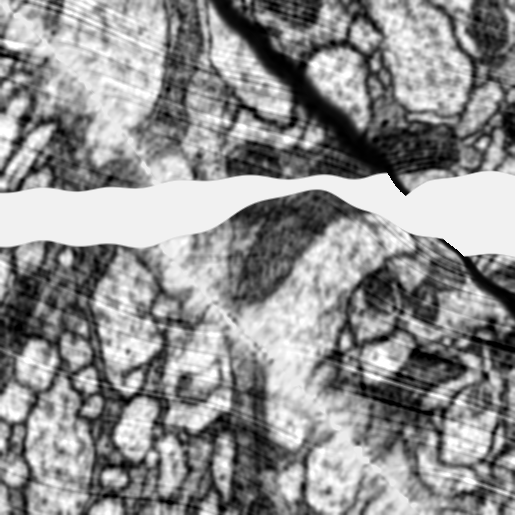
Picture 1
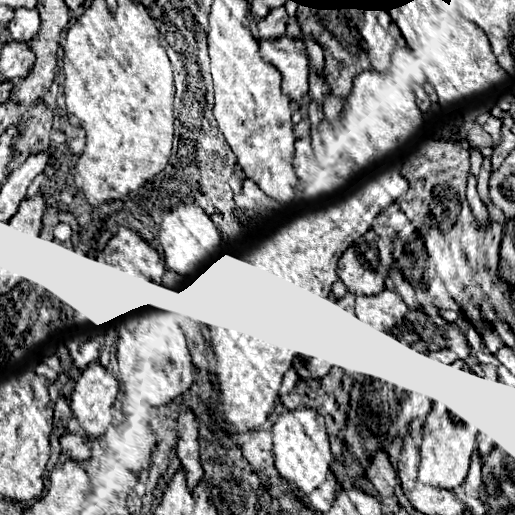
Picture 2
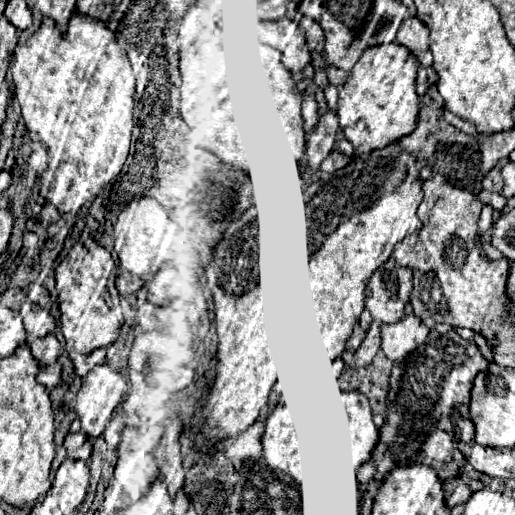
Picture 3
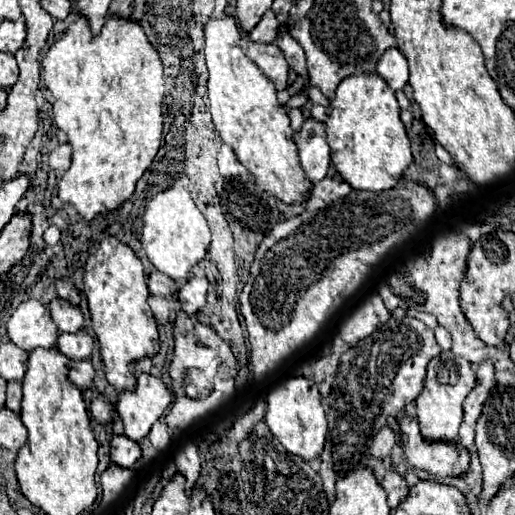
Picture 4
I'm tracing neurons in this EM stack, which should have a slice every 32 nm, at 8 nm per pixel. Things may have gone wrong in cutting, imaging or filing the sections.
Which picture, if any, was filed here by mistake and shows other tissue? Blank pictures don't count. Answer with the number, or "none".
none

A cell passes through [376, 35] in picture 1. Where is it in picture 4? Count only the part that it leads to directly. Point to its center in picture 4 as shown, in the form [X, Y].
[369, 143]

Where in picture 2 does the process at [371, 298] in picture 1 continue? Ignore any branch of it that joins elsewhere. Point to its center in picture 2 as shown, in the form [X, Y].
[362, 269]

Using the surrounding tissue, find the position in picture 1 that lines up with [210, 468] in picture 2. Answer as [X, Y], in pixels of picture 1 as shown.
[240, 494]

